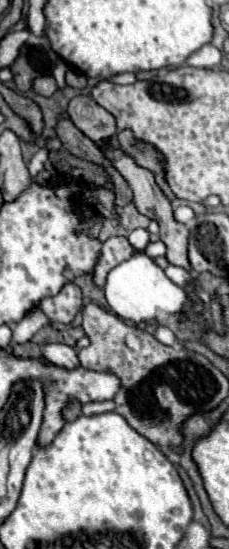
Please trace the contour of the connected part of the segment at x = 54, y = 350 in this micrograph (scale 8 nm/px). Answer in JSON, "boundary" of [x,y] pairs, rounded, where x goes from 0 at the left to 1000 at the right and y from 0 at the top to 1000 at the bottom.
{"boundary":[[[192,627],[183,630],[183,648],[210,659],[227,659],[245,667],[271,667],[271,670],[297,670],[297,674],[341,670],[341,663],[349,663],[332,638],[297,627]]]}

